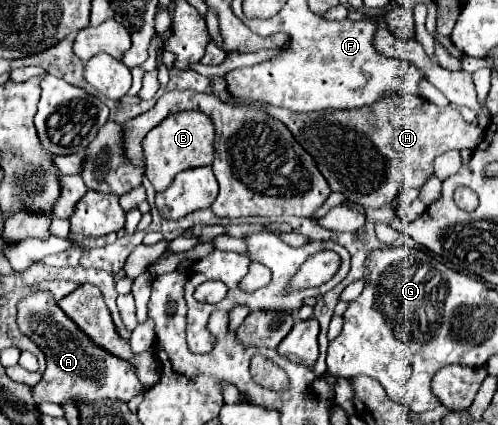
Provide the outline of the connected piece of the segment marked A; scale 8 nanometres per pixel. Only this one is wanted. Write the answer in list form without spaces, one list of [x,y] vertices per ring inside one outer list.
[[[35,290],[17,302],[17,326],[21,334],[31,338],[47,358],[47,370],[37,386],[31,388],[31,394],[37,402],[67,402],[83,398],[87,402],[103,398],[119,398],[129,402],[145,386],[137,380],[135,370],[129,362],[123,362],[99,346],[95,346],[57,306],[51,292]]]

